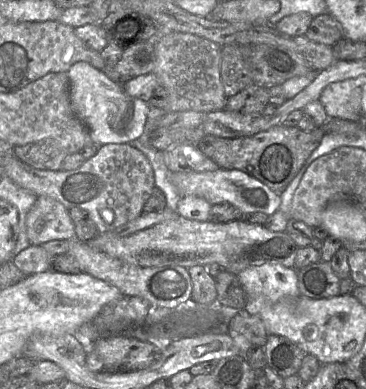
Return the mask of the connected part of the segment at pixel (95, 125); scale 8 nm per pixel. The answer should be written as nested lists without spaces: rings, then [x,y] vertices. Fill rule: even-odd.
[[[78,61],[67,72],[72,109],[88,128],[94,143],[97,145],[130,143],[141,136],[149,112],[146,101],[127,95],[122,86],[88,62]]]

